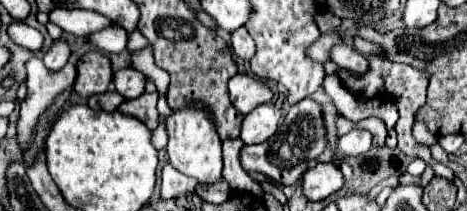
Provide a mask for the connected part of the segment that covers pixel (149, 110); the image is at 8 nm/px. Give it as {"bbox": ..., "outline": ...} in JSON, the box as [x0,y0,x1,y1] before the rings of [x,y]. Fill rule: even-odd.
{"bbox":[118,93,160,129],"outline":[[[144,93],[138,99],[124,101],[118,107],[118,111],[122,111],[124,115],[132,115],[132,117],[140,119],[148,129],[156,129],[160,123],[160,115],[156,111],[156,101],[158,101],[158,93]]]}

